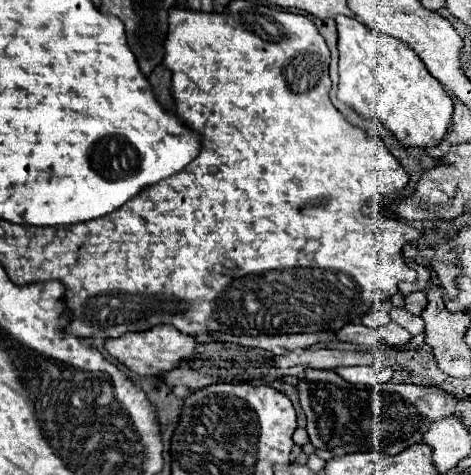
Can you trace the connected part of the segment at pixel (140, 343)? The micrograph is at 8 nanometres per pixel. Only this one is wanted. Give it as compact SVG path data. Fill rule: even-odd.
M154 326L146 332L130 332L106 342L106 350L140 376L160 376L164 372L170 372L170 368L176 368L182 360L188 360L194 354L196 346L198 342L194 336L182 334L174 326Z

